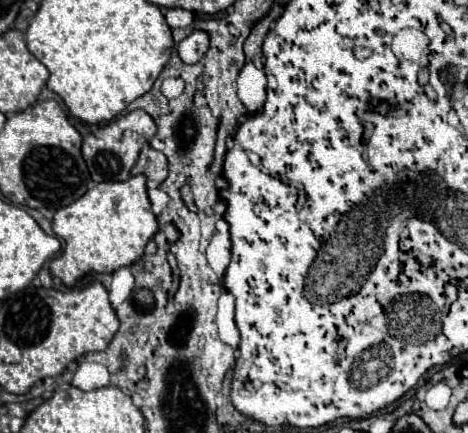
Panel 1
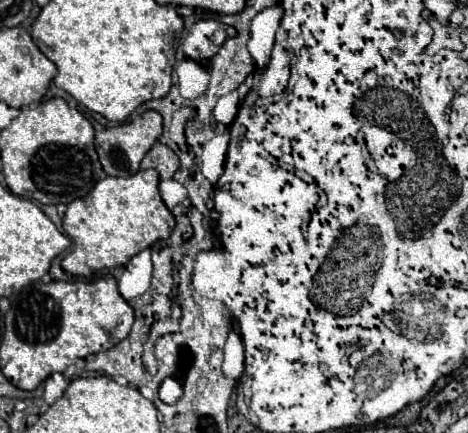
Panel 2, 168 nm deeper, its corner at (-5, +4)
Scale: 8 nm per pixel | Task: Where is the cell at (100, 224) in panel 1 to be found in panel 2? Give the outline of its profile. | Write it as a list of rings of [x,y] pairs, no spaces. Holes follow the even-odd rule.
[[[136,171],[130,177],[104,177],[94,189],[80,199],[68,203],[62,227],[72,239],[72,251],[62,259],[62,269],[74,275],[88,275],[88,271],[112,269],[124,265],[130,257],[166,239],[176,221],[158,193],[158,171]]]

